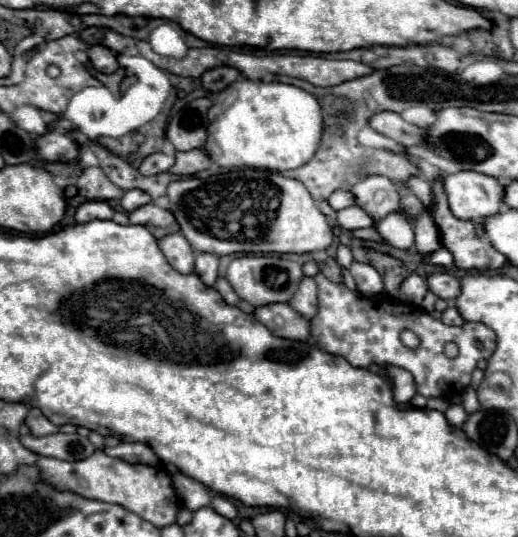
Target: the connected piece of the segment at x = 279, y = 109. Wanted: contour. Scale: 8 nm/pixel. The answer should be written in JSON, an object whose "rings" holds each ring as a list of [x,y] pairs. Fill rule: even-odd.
{"rings":[[[241,78],[215,95],[215,105],[209,109],[209,139],[207,155],[221,167],[253,167],[269,171],[287,171],[305,165],[319,149],[323,135],[323,115],[317,99],[307,91],[285,83],[259,83]]]}

